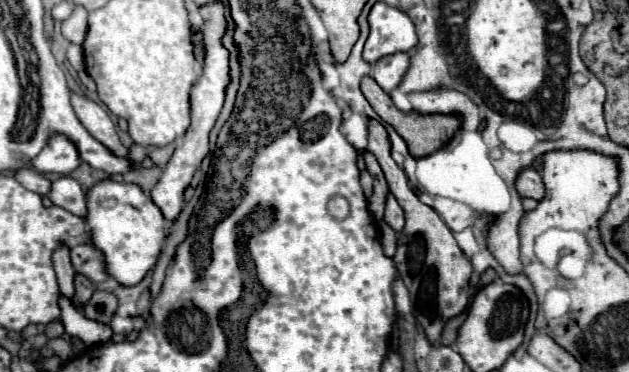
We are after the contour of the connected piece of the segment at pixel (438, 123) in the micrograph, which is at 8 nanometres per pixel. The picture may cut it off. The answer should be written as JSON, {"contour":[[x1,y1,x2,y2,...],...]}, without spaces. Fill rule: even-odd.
{"contour":[[364,77,360,87,362,87,362,93,366,95,366,99,370,101,370,105,374,107,374,111,380,115,380,119,382,119,384,123,390,123,390,125,404,137,404,141,408,143,408,149,410,149,410,153,412,153,414,157,424,157,424,155,430,155,432,151,440,149,440,147,442,147,444,143,448,143,448,139,452,139,452,135,460,129,462,119,460,119,458,115,454,115,454,113,450,113,450,115,440,115,440,113,436,113,436,115,422,115,422,113,418,113,418,111,410,111,410,113,400,111,400,109,392,103,390,95,388,95,372,77]]}

